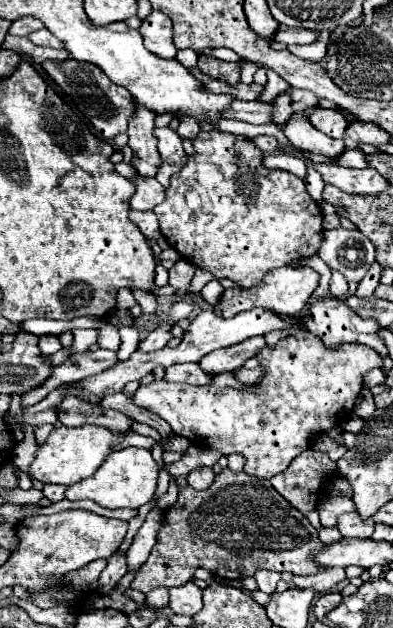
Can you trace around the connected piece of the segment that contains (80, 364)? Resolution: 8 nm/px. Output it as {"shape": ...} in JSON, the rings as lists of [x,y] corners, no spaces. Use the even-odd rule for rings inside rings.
{"shape":[[[102,348],[96,352],[88,350],[82,354],[74,354],[64,364],[54,368],[54,372],[50,374],[50,380],[46,380],[46,384],[40,384],[40,388],[32,388],[30,392],[20,394],[22,406],[28,408],[30,404],[38,404],[38,400],[44,400],[54,388],[60,388],[70,382],[80,382],[86,376],[104,372],[106,368],[112,368],[116,362],[118,362],[116,352],[102,350]]]}

